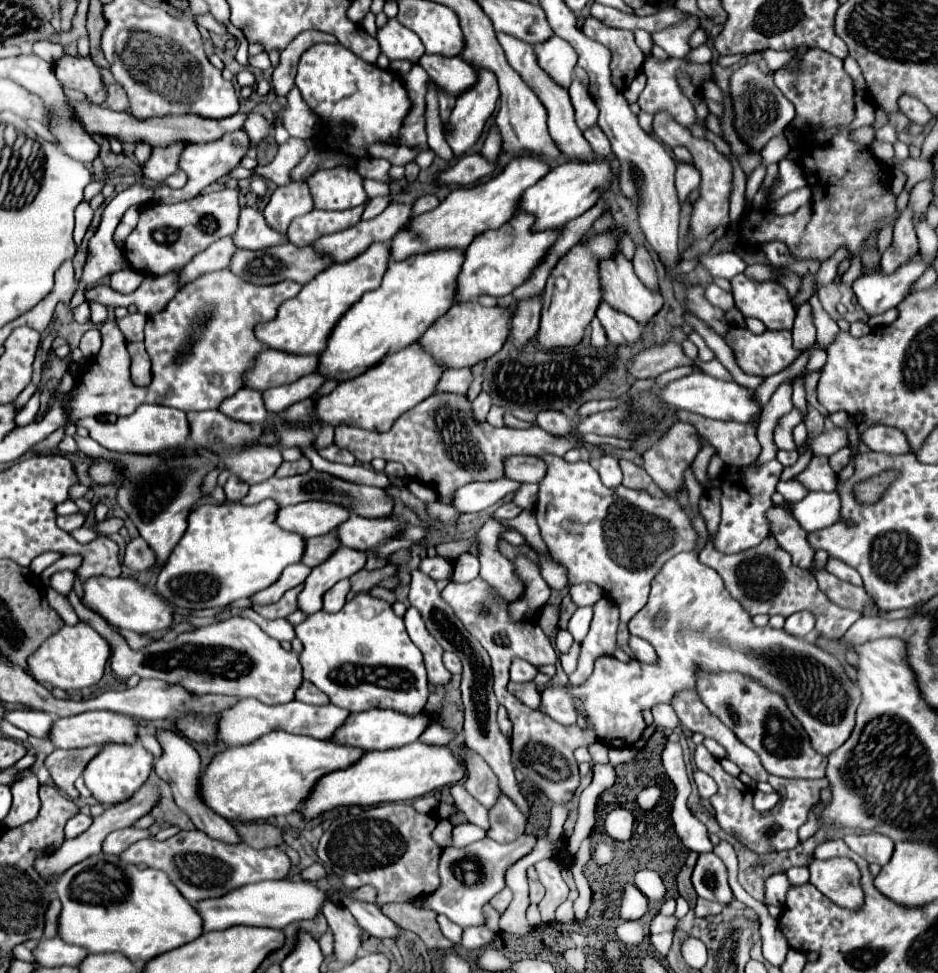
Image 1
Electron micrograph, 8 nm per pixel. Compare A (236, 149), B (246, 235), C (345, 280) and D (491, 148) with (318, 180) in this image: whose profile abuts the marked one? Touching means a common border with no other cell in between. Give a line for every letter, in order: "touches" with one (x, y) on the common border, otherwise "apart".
A: apart
B: apart
C: apart
D: apart

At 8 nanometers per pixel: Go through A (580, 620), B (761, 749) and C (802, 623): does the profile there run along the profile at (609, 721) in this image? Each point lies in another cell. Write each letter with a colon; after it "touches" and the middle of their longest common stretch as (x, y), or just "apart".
A: apart
B: touches (772, 690)
C: touches (795, 636)

